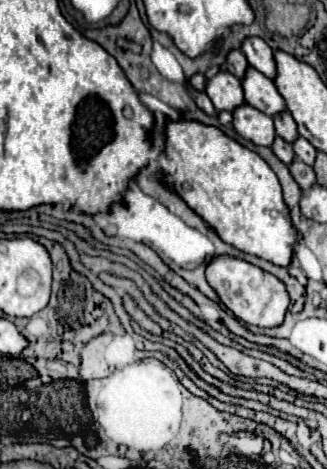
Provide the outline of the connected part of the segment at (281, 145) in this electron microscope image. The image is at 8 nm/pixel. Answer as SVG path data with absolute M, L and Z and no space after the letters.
M280 136L274 140L272 150L274 150L274 154L276 154L284 164L292 164L294 158L296 158L296 154L294 154L294 150L292 150L292 144L284 142Z

